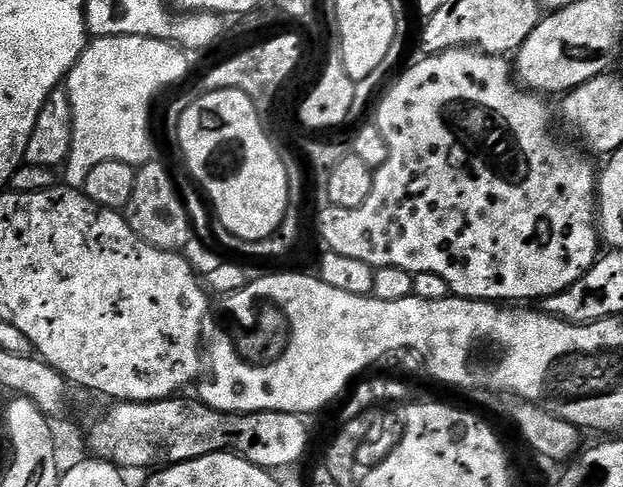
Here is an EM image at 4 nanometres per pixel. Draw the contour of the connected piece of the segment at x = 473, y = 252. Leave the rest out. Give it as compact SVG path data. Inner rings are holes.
M454 47L448 51L442 51L439 55L427 55L423 57L420 63L413 64L384 93L383 100L380 101L379 108L376 109L375 116L373 116L375 126L381 129L381 137L385 137L385 145L389 145L389 157L385 161L385 165L374 168L375 180L373 181L373 189L370 191L369 197L365 197L365 201L360 207L324 206L324 211L319 215L319 235L323 238L324 243L322 246L333 253L341 253L341 257L354 257L356 261L365 261L365 265L376 269L380 267L396 267L397 269L405 269L410 275L414 276L420 275L421 273L437 273L437 277L442 277L445 280L445 285L449 285L451 295L461 299L485 299L488 301L527 301L523 299L536 299L536 301L542 301L550 295L556 295L565 289L569 289L595 264L596 259L601 254L601 236L597 222L597 167L591 164L593 162L592 156L582 146L576 145L574 142L572 142L573 144L562 143L555 136L555 131L551 128L551 111L547 108L547 103L548 100L546 98L540 97L536 92L527 90L526 87L517 82L513 74L512 64L504 56L486 55L481 50L469 47ZM499 179L527 179L527 181L521 187L511 187L511 185L501 185Z

